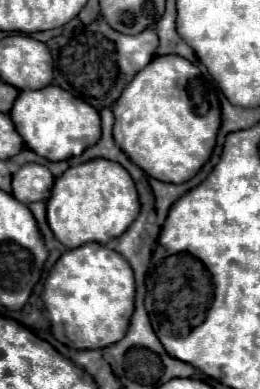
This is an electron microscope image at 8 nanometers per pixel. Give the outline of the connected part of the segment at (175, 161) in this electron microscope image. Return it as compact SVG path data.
M154 56L154 60L140 70L132 82L122 90L122 96L112 106L114 112L114 140L128 154L128 158L138 164L148 176L182 184L198 174L204 162L210 158L216 144L216 134L220 128L220 104L214 94L208 94L206 82L198 66L182 56Z

